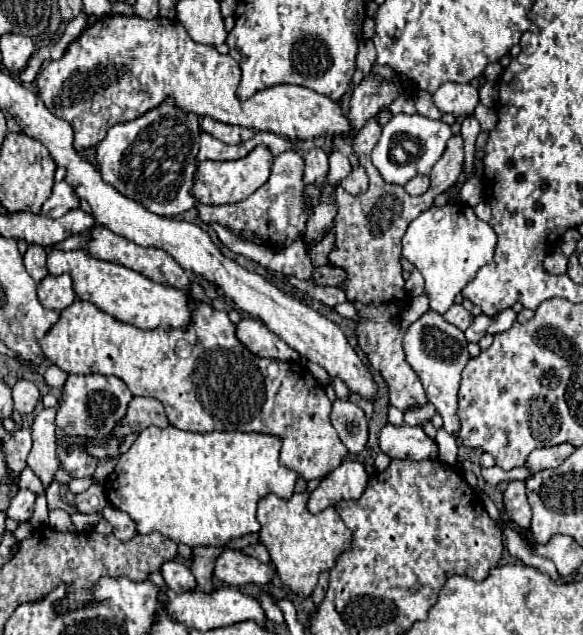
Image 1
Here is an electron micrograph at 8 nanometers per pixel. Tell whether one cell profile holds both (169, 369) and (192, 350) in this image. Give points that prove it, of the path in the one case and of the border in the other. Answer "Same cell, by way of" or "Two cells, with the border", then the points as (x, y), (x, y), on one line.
Same cell, by way of (170, 383), (195, 352)

